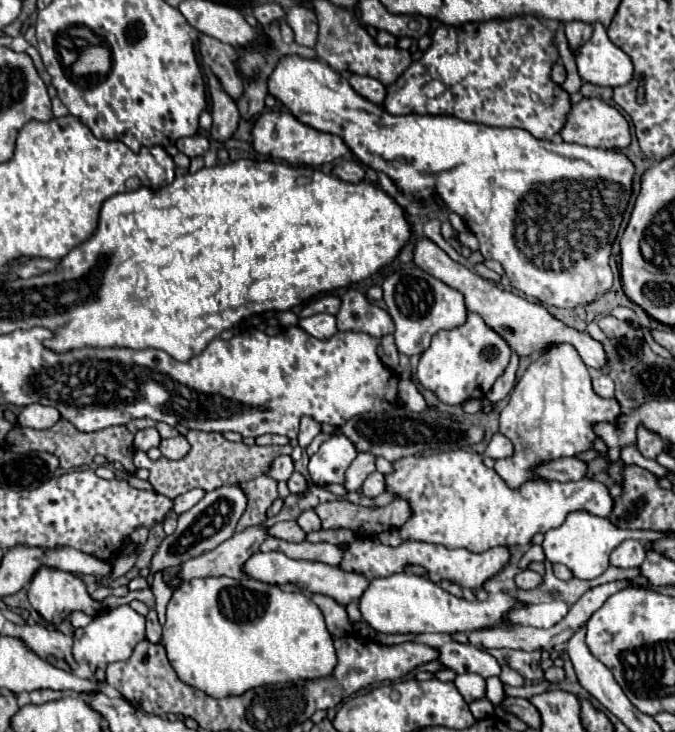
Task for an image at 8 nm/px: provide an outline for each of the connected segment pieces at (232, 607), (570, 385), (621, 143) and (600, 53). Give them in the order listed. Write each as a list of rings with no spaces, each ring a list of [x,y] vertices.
[[[206,577],[182,583],[174,589],[168,603],[162,645],[178,677],[214,697],[242,695],[262,685],[320,679],[330,675],[338,663],[334,639],[318,605],[304,593],[286,593],[276,585],[256,579],[240,581],[230,577]]]
[[[554,345],[542,357],[534,359],[526,369],[524,377],[516,383],[514,395],[510,395],[510,403],[500,413],[500,433],[506,435],[514,443],[514,455],[506,459],[498,459],[494,471],[506,481],[508,487],[516,489],[528,479],[536,479],[532,467],[540,461],[556,459],[556,457],[572,457],[576,453],[588,451],[596,435],[592,433],[592,423],[596,421],[612,421],[620,415],[620,405],[616,399],[602,399],[592,391],[588,367],[576,353],[572,345]]]
[[[582,99],[570,109],[566,123],[560,131],[560,137],[566,143],[578,143],[588,147],[604,147],[604,149],[622,149],[630,145],[630,127],[624,115],[602,99]]]
[[[594,23],[594,33],[578,51],[572,51],[578,75],[582,81],[600,87],[620,87],[626,85],[634,67],[630,57],[610,41],[608,31],[602,23]]]

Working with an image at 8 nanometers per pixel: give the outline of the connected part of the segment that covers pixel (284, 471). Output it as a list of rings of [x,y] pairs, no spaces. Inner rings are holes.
[[[282,455],[282,457],[276,457],[276,459],[270,463],[268,475],[270,475],[274,481],[288,481],[288,477],[292,475],[292,471],[294,471],[292,459],[290,459],[288,455]]]

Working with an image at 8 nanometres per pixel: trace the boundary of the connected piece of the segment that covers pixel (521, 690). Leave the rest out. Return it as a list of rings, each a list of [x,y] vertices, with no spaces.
[[[546,680],[536,685],[530,685],[530,686],[523,685],[522,687],[510,687],[504,685],[505,693],[508,696],[521,697],[525,699],[529,699],[530,697],[532,697],[532,695],[543,693],[549,688],[550,688],[550,683],[548,683],[548,681]]]

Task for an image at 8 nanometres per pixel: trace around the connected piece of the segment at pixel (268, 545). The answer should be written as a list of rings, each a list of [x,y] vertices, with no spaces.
[[[268,537],[264,539],[264,543],[260,545],[260,551],[268,553],[268,551],[282,551],[284,555],[288,555],[290,559],[306,559],[306,561],[322,561],[328,565],[340,565],[344,549],[340,545],[334,543],[288,543],[276,537]]]

